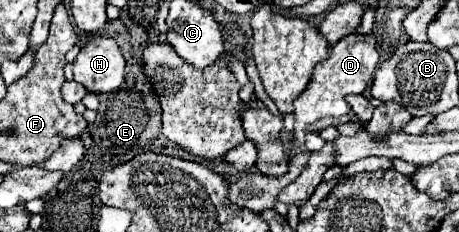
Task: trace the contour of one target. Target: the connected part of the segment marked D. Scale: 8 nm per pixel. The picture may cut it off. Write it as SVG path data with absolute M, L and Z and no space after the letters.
M348 34L330 48L330 58L314 68L312 82L308 84L306 92L294 102L294 116L296 116L294 144L304 144L304 136L310 134L308 126L320 120L322 116L346 116L350 112L350 104L346 102L346 96L356 92L362 94L362 90L366 90L374 70L377 69L379 58L374 34L366 34L366 36Z

